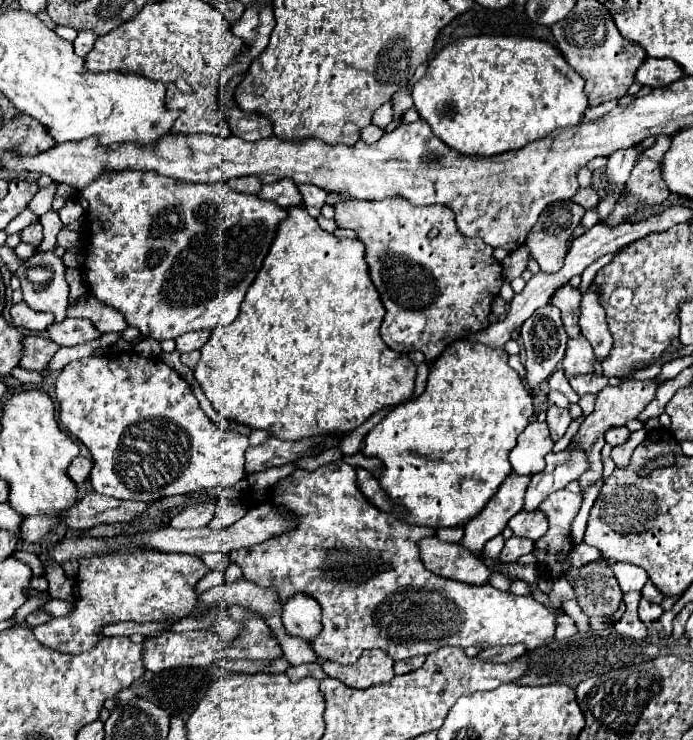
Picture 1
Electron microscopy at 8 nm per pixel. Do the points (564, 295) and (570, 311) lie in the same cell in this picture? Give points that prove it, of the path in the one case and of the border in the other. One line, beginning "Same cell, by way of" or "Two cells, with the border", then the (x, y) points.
Same cell, by way of (566, 303)

